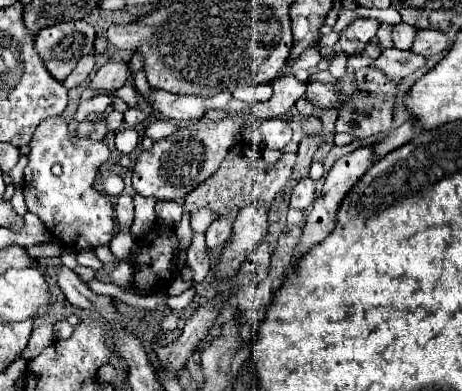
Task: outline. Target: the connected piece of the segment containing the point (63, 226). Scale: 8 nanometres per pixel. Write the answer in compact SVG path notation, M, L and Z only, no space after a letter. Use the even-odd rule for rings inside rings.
M49 116L45 118L33 138L29 150L29 164L25 168L25 202L27 210L35 212L47 230L63 244L69 246L67 250L81 250L81 248L97 248L105 246L113 238L113 218L115 210L109 198L93 188L95 174L103 162L107 162L111 150L105 140L91 140L83 138L77 132L71 132L65 116ZM59 162L63 166L63 174L55 176L51 166Z

